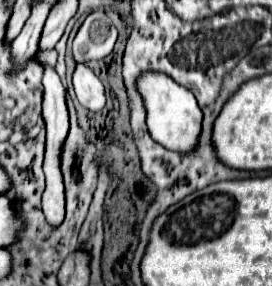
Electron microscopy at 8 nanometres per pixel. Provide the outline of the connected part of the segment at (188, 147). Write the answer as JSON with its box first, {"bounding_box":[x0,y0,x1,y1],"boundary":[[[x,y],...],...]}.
{"bounding_box":[138,72,202,154],"boundary":[[[156,72],[142,74],[138,82],[138,90],[142,92],[142,98],[146,100],[146,124],[150,136],[162,144],[166,150],[190,154],[198,148],[198,140],[202,134],[202,110],[190,90],[186,90],[180,84],[174,84],[170,76],[162,76]]]}

